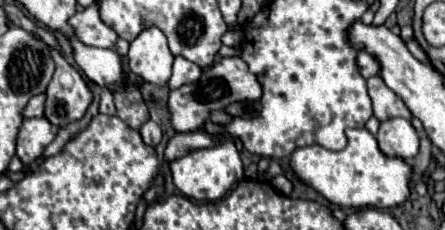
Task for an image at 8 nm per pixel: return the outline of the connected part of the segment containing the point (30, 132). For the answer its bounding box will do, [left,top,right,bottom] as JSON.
[17,116,57,166]

